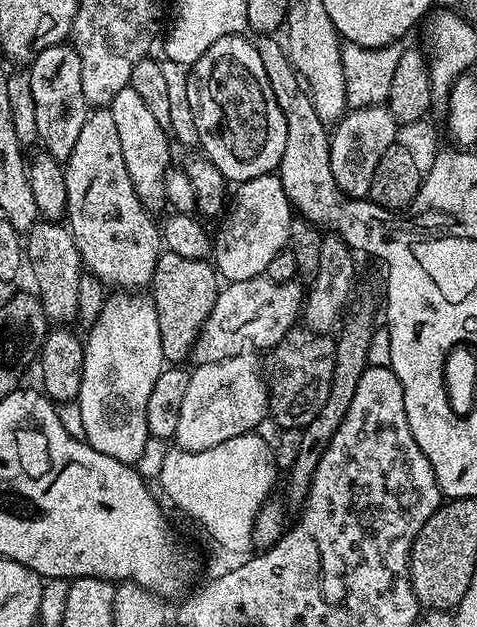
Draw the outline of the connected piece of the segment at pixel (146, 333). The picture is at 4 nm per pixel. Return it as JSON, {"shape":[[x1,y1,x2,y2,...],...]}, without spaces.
{"shape":[[119,290,103,304,91,333,85,336,83,346,83,373,77,401,81,410,81,422,85,425,85,440,93,450,117,458,117,462,134,465,143,456,149,437,145,422,145,402,157,378,163,372,165,361,161,350,161,330,157,326,155,302,147,294,128,294]]}

